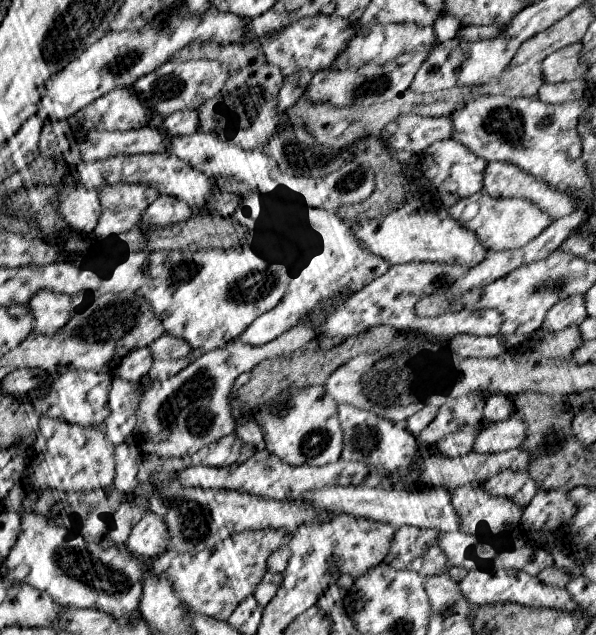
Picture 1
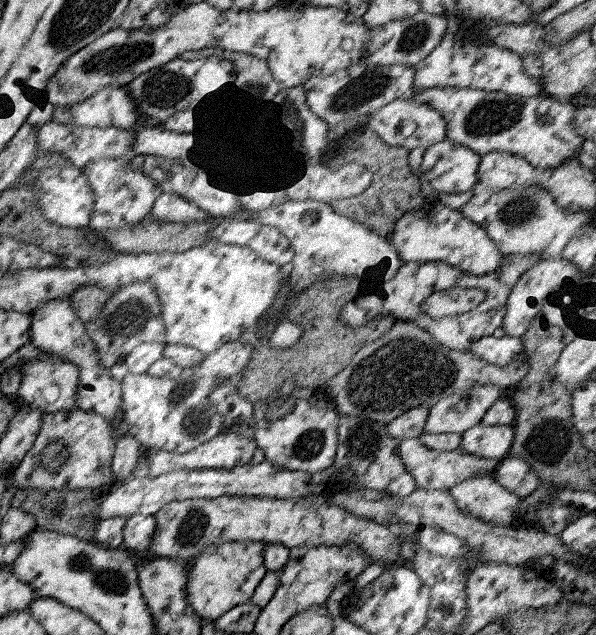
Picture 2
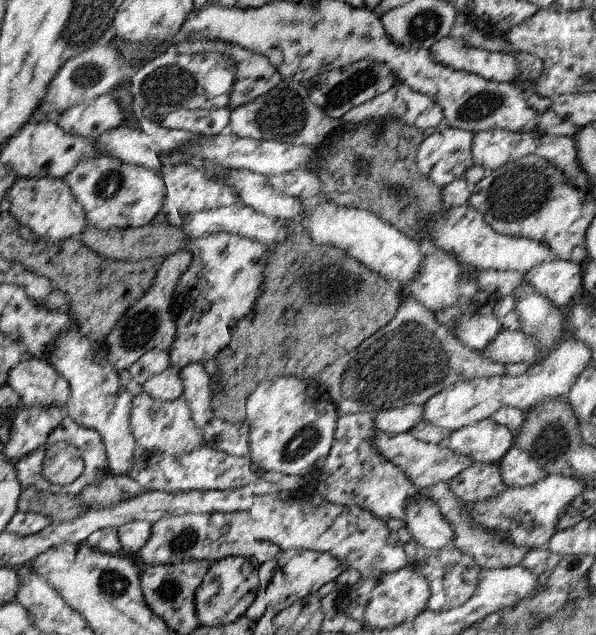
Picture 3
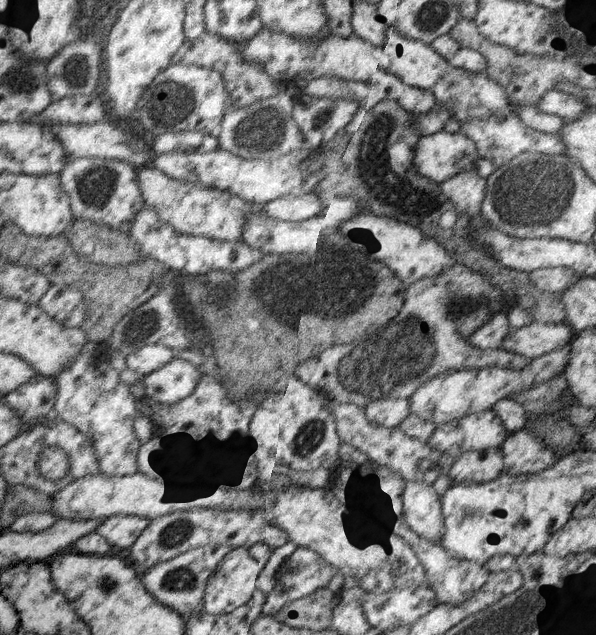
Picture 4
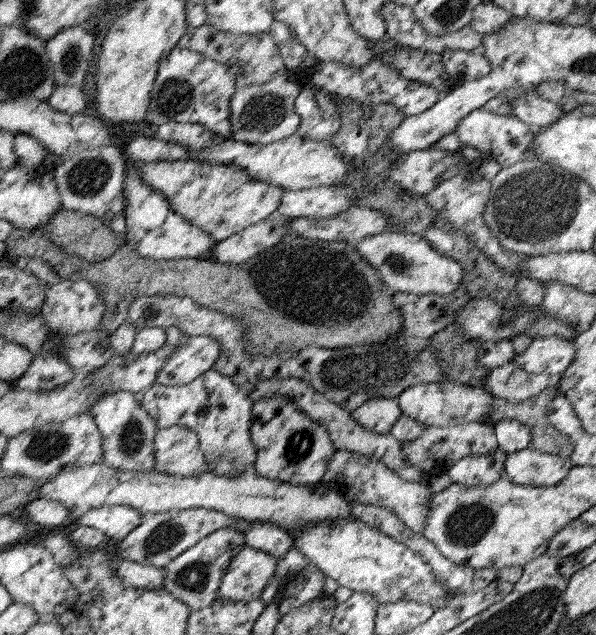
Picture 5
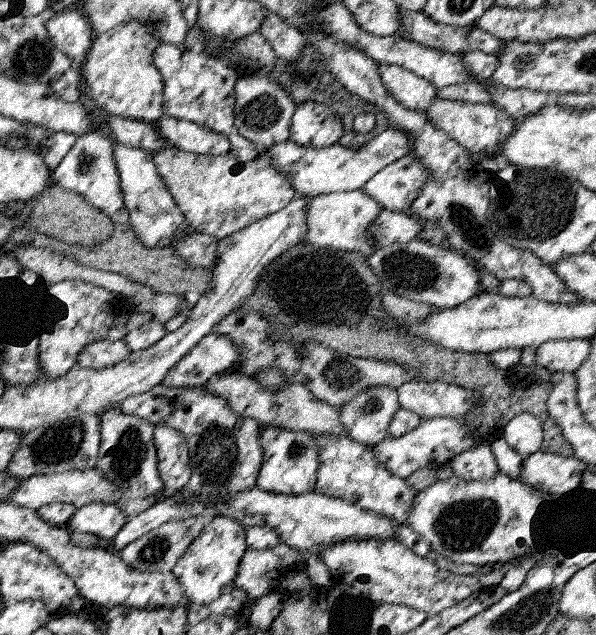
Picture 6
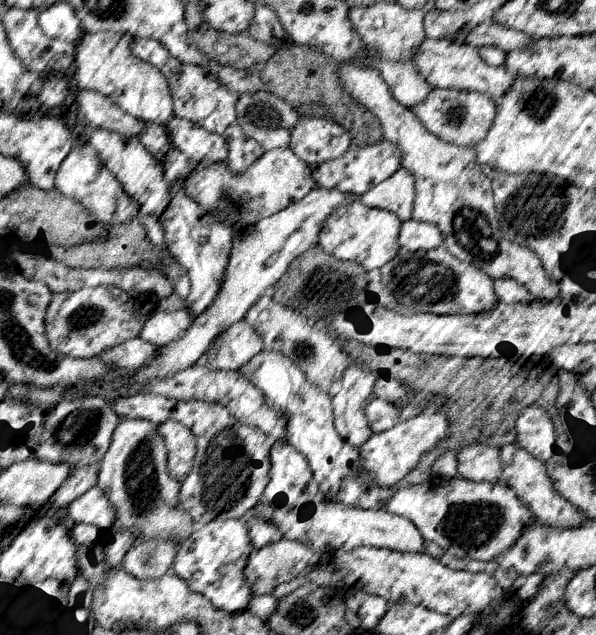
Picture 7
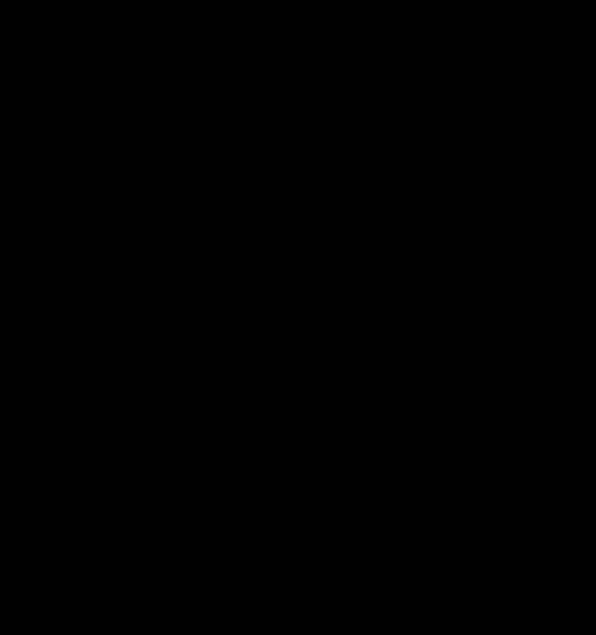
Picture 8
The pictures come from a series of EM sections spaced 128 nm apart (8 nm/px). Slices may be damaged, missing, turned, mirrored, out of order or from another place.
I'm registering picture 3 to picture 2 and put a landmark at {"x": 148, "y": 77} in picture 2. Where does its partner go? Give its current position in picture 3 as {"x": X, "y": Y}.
{"x": 149, "y": 74}

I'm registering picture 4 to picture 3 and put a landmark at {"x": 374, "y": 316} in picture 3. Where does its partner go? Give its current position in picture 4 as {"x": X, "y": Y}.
{"x": 374, "y": 311}

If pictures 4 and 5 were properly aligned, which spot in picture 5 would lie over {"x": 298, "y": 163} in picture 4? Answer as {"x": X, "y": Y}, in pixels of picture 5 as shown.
{"x": 304, "y": 150}

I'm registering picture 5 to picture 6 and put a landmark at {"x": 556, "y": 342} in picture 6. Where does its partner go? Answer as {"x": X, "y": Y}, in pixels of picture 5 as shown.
{"x": 553, "y": 346}

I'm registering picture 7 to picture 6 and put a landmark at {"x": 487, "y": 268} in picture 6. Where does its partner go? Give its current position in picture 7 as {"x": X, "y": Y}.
{"x": 485, "y": 274}

